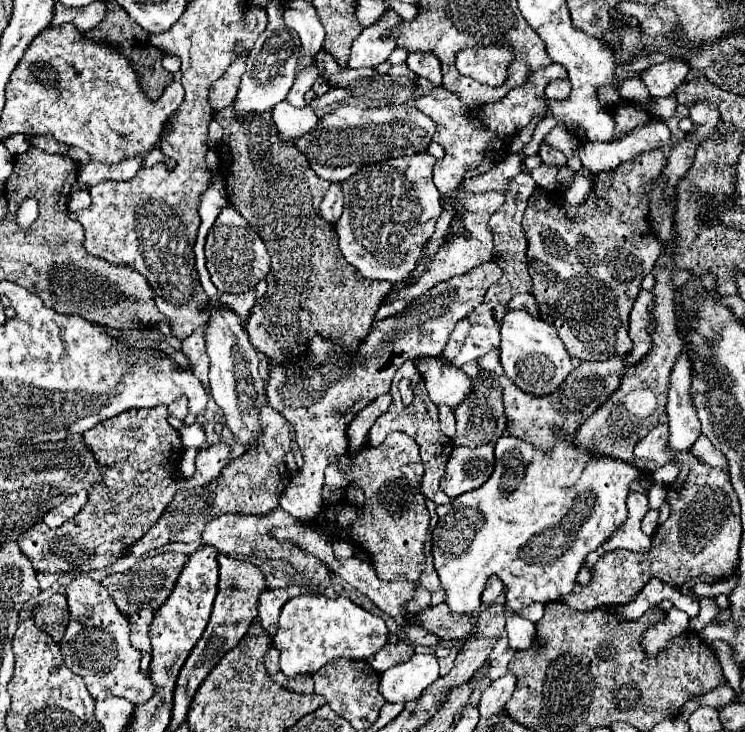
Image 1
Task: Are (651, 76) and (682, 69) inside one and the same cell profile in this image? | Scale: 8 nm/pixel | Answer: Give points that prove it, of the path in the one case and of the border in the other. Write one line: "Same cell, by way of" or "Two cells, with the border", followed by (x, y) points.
Same cell, by way of (661, 79)

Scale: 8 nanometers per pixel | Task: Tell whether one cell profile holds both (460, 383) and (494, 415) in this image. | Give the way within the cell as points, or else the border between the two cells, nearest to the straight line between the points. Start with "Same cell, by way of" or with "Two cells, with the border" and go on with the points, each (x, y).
Two cells, with the border (453, 409), (456, 409), (468, 397), (468, 394), (471, 393), (471, 378), (467, 374), (464, 374), (464, 372), (462, 372), (461, 369)

